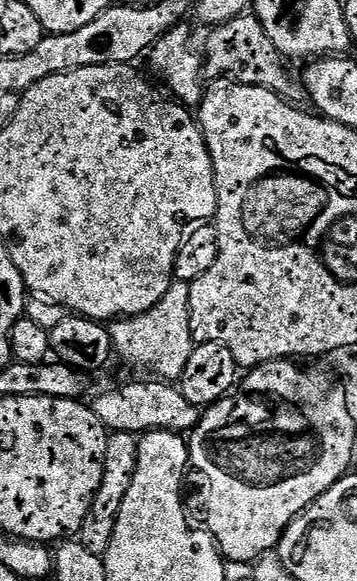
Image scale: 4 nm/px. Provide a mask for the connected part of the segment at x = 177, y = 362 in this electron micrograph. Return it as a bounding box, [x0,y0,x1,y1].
[111,282,194,378]

